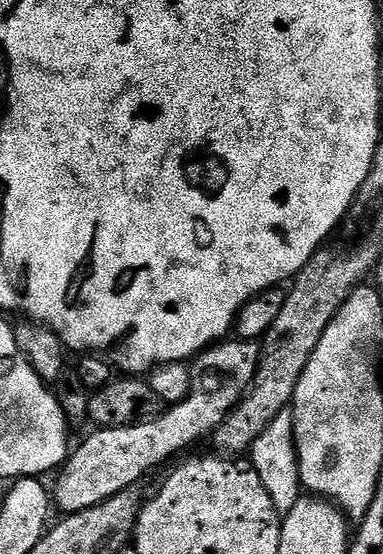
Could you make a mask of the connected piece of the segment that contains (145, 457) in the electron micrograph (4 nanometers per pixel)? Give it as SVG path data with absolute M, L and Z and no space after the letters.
M235 337L225 338L219 343L214 343L196 356L190 367L190 386L188 396L181 403L171 404L160 412L155 419L146 419L142 423L132 423L128 427L102 427L93 430L93 435L88 435L80 443L80 448L73 450L59 468L54 487L54 503L61 507L64 515L73 515L79 511L90 509L94 505L103 503L104 500L122 493L127 487L137 486L140 478L151 467L158 467L166 462L171 455L184 451L187 447L195 445L199 439L204 439L213 434L217 427L226 421L240 400L252 386L256 370L260 364L262 347L259 342L245 341Z

